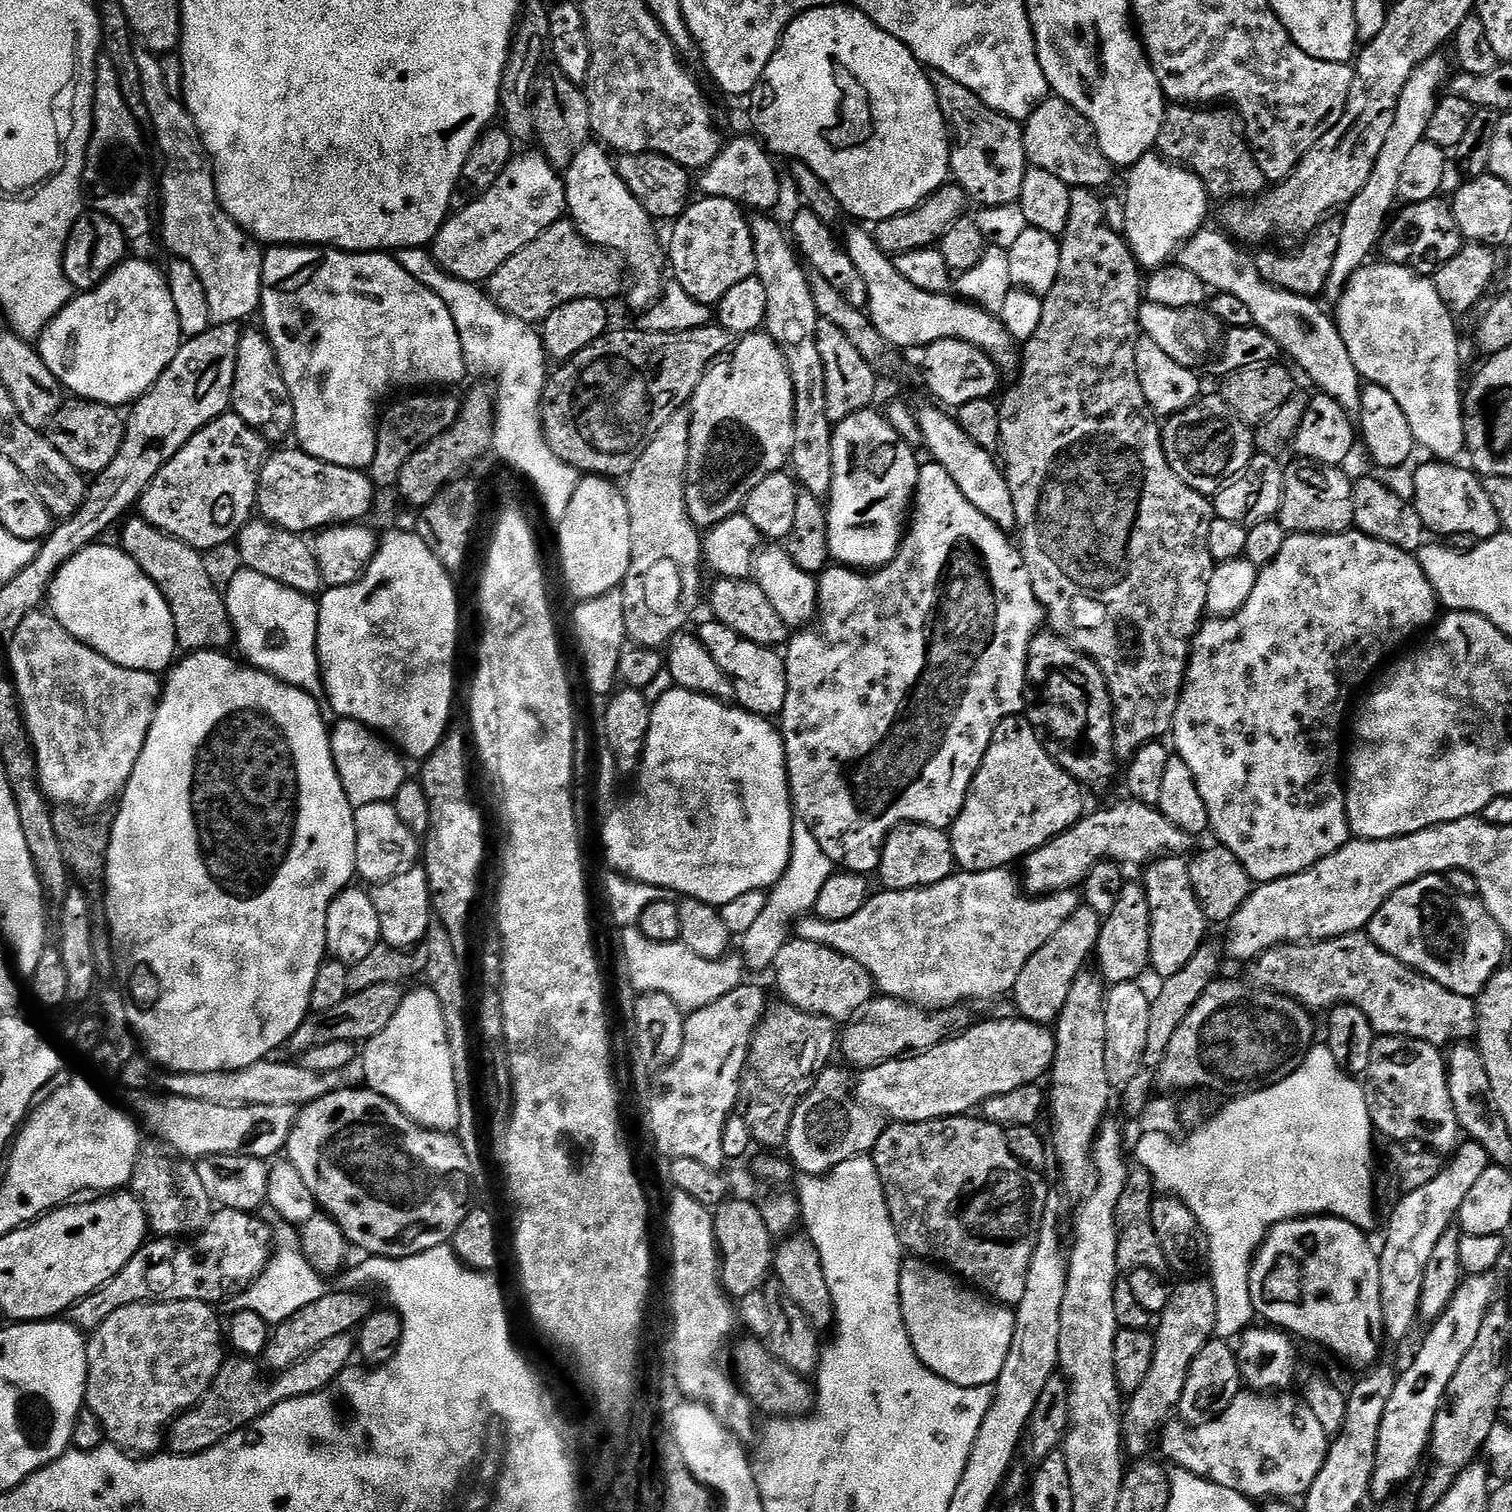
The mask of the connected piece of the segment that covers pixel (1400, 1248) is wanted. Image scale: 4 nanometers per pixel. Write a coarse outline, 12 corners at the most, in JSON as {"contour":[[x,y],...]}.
{"contour":[[1465,1139],[1392,1208],[1379,1251],[1387,1343],[1418,1324],[1438,1238],[1490,1166]]}

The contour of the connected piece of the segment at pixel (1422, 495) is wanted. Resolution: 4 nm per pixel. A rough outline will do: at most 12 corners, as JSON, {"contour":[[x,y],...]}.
{"contour":[[1428,462],[1412,496],[1429,533],[1500,535],[1484,480]]}

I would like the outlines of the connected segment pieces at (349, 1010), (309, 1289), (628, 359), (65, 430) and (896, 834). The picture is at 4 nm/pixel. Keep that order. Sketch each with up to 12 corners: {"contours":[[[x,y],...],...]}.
{"contours":[[[398,984],[312,1012],[288,1039],[299,1058],[326,1042],[374,1039],[404,1000]],[[279,1221],[267,1267],[225,1301],[275,1326],[329,1292]],[[605,332],[544,385],[550,450],[627,477],[733,344]],[[65,399],[48,441],[81,474],[106,470],[124,441],[119,407]],[[899,824],[880,852],[890,892],[953,875],[952,838],[929,824]]]}

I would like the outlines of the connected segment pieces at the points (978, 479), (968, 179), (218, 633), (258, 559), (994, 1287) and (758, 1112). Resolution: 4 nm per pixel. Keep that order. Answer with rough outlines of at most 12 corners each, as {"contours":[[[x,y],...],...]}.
{"contours":[[[943,407],[915,413],[923,447],[979,512],[1016,526],[1004,469]],[[928,72],[954,133],[950,176],[980,208],[1015,204],[1024,129]],[[146,522],[118,540],[174,614],[188,654],[228,650],[232,619],[205,553]],[[253,518],[239,563],[315,597],[325,587],[303,535]],[[969,1114],[870,1155],[901,1249],[1015,1306],[1050,1189]],[[787,1002],[752,1035],[740,1104],[753,1141],[787,1145],[838,1048],[837,1021]]]}

